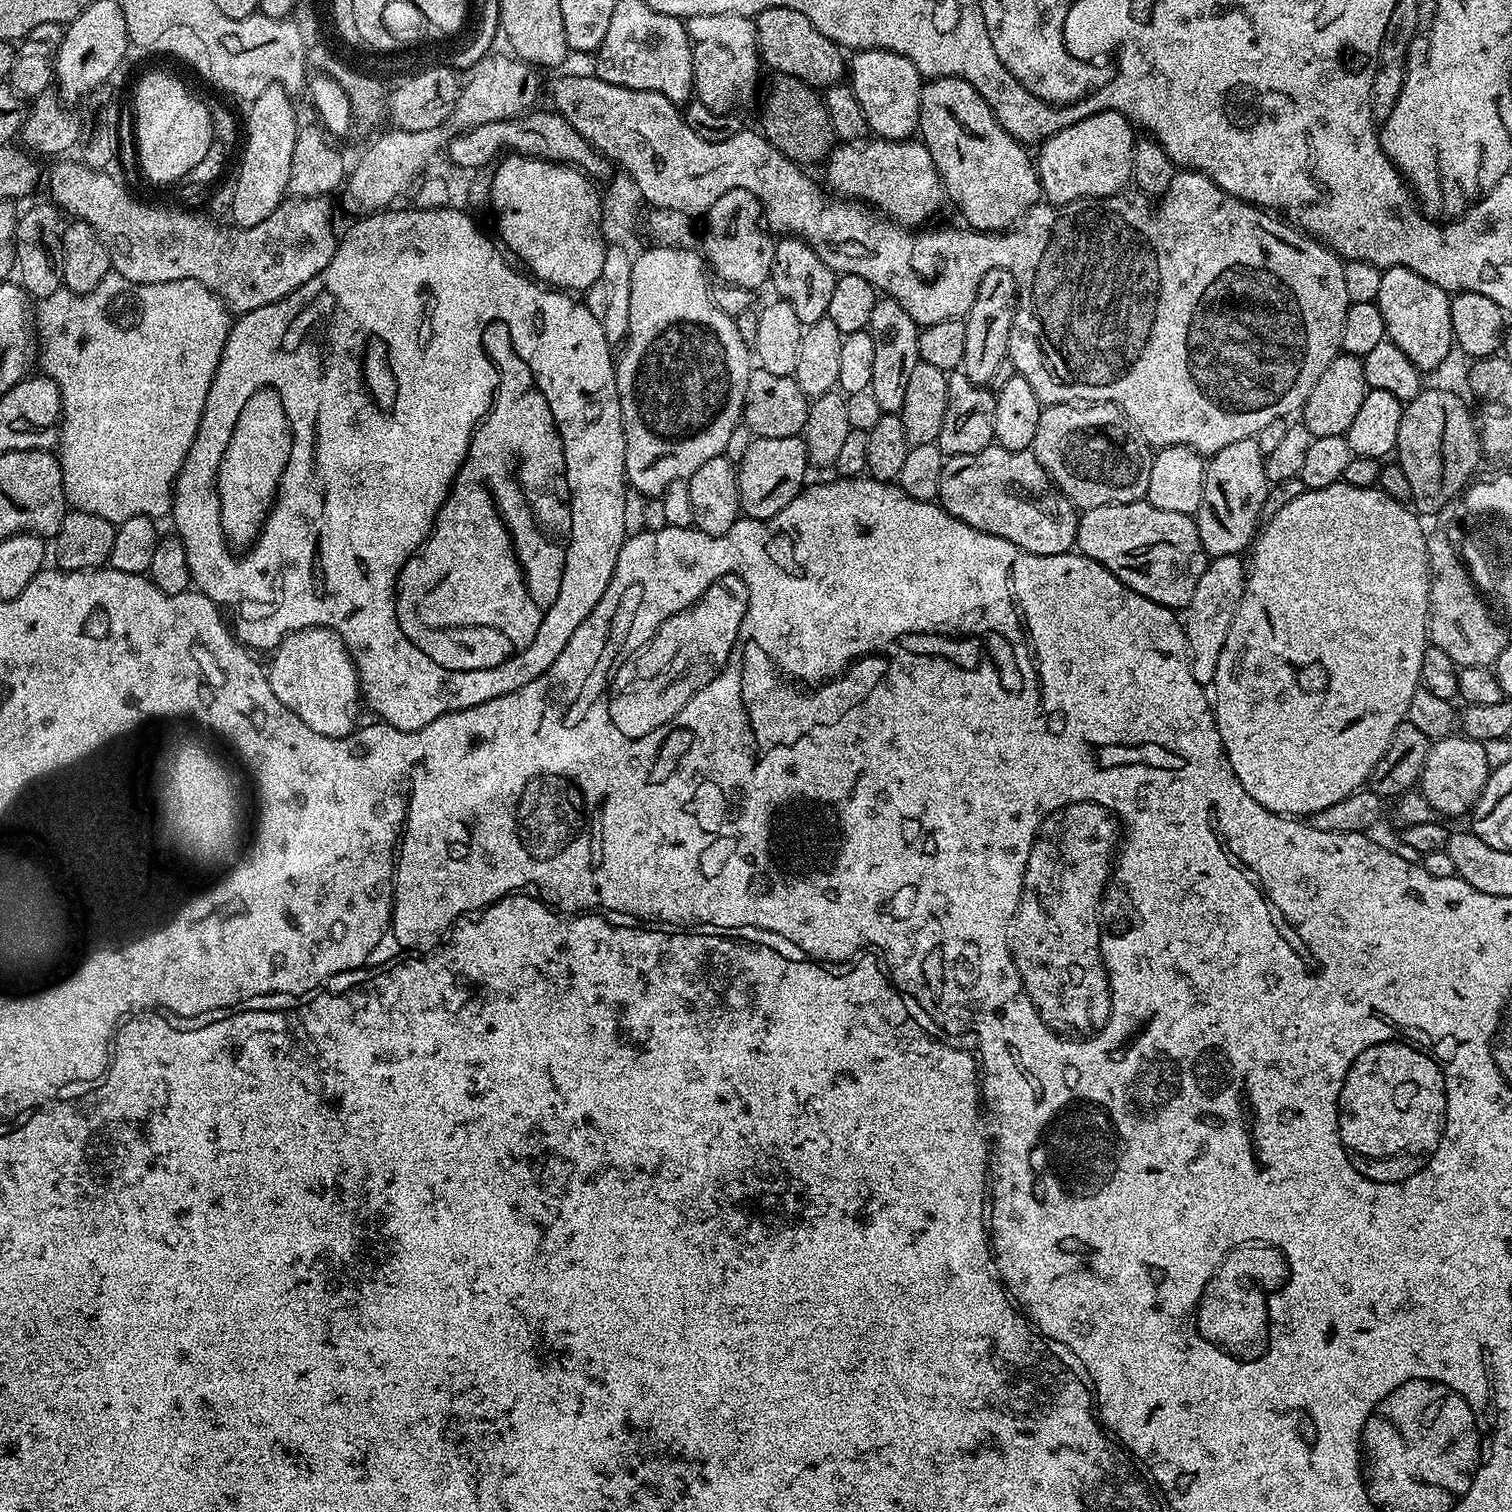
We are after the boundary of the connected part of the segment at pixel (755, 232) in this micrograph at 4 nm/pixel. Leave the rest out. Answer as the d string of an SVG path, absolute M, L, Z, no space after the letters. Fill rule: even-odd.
M735 188L715 200L706 214L708 232L703 233L706 250L712 252L714 267L720 268L720 279L725 284L759 290L769 283L774 266L776 240L770 235L764 219L764 209L750 190Z

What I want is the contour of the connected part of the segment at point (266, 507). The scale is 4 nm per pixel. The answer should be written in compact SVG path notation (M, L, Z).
M263 388L250 396L242 408L234 434L219 464L216 502L220 506L220 526L225 536L234 544L251 545L261 533L267 516L275 503L286 466L289 464L290 450L293 449L292 427L286 414L282 398L274 388Z

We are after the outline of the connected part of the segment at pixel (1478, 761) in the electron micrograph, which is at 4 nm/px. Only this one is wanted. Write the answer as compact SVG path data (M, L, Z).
M1453 734L1445 740L1435 741L1429 747L1418 790L1424 795L1426 802L1436 808L1437 813L1460 816L1464 812L1465 815L1471 813L1478 802L1488 781L1489 771L1483 743L1463 734Z

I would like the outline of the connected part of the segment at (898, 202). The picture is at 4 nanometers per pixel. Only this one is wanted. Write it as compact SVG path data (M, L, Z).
M872 138L867 142L844 142L833 147L827 157L827 164L827 187L833 193L859 200L895 220L897 224L923 225L920 223L939 210L940 199L943 201L946 196L940 183L940 174L930 158L930 150L916 138Z

